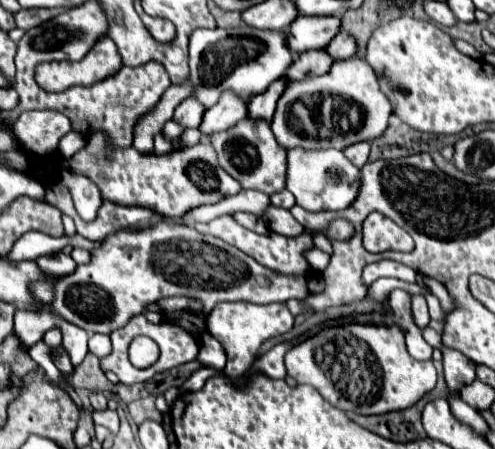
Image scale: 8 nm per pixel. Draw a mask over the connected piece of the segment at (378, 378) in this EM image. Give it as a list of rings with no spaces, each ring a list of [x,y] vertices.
[[[344,325],[320,331],[286,353],[288,375],[298,383],[312,385],[320,395],[342,411],[380,415],[412,407],[436,385],[432,361],[416,361],[408,355],[398,325]]]

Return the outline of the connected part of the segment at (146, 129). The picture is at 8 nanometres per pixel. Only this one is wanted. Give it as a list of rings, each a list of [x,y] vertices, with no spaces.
[[[184,81],[182,85],[170,85],[166,93],[160,97],[160,101],[154,105],[154,109],[140,115],[136,123],[136,133],[134,133],[134,147],[140,153],[152,153],[154,135],[162,131],[164,123],[172,119],[174,107],[188,95],[192,95],[192,85],[188,85],[188,81]]]

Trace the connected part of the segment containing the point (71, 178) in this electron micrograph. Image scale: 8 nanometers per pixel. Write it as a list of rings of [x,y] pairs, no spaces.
[[[60,171],[58,181],[70,189],[76,213],[82,217],[82,221],[96,219],[98,209],[102,205],[102,197],[100,197],[100,191],[96,189],[96,185],[90,179],[82,177],[82,175],[74,175],[70,171]]]

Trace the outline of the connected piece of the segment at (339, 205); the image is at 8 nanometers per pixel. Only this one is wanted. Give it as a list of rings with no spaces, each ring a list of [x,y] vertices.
[[[290,149],[286,189],[296,197],[296,205],[308,211],[342,211],[348,209],[356,199],[356,193],[360,193],[360,169],[344,157],[344,151]]]

